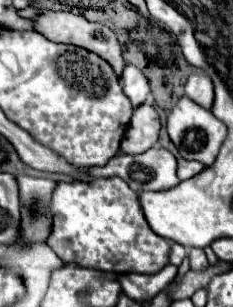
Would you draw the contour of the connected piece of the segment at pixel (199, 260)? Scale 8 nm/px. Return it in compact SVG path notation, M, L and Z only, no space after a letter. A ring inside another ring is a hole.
M192 248L188 252L188 258L190 258L190 270L206 270L210 266L202 248Z

